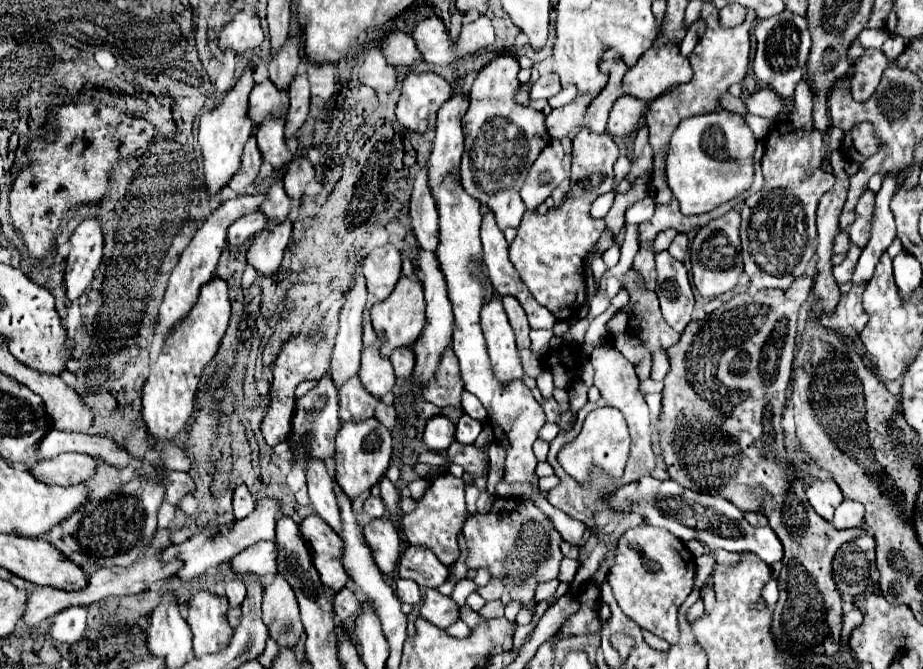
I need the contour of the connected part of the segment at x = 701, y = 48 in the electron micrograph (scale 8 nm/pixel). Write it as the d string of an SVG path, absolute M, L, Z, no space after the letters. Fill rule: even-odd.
M704 3L702 17L706 19L708 27L704 31L704 35L700 37L700 41L696 43L694 51L690 53L690 63L692 63L692 69L694 69L692 81L672 87L668 93L654 99L648 107L646 125L650 129L650 139L648 141L650 141L650 147L652 147L654 155L658 155L660 151L666 149L666 145L670 141L670 135L674 133L674 129L682 121L682 117L686 119L686 117L716 111L720 95L726 93L732 83L740 83L746 77L748 53L750 53L750 29L758 19L756 13L750 9L746 21L742 25L734 27L734 29L724 29L720 25L718 9L712 3Z

